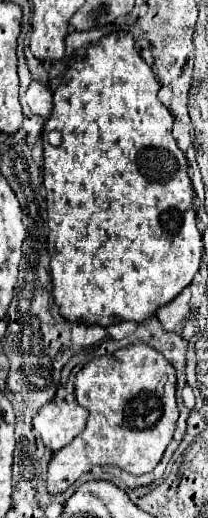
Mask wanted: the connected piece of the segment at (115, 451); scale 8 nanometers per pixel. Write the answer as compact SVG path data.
M133 343L111 355L103 355L89 361L75 375L75 397L77 403L89 413L87 425L79 437L75 437L69 445L53 453L47 475L49 493L65 491L71 483L75 483L95 465L115 465L131 475L143 475L157 467L167 445L173 439L175 423L179 417L175 403L175 369L171 363L167 363L163 355L159 355L159 351L151 349L147 343Z

